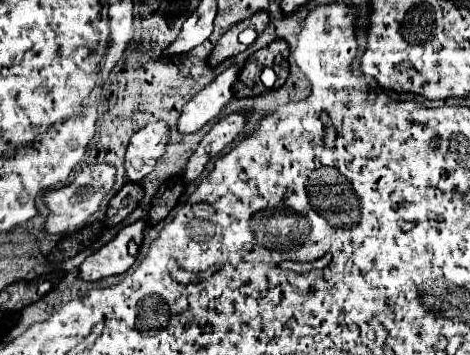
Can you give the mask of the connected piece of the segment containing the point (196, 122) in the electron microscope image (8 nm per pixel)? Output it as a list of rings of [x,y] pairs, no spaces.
[[[231,65],[223,73],[219,73],[205,89],[201,89],[185,107],[179,117],[179,131],[195,133],[207,121],[215,119],[219,111],[235,97],[233,85],[239,81],[241,65]]]

